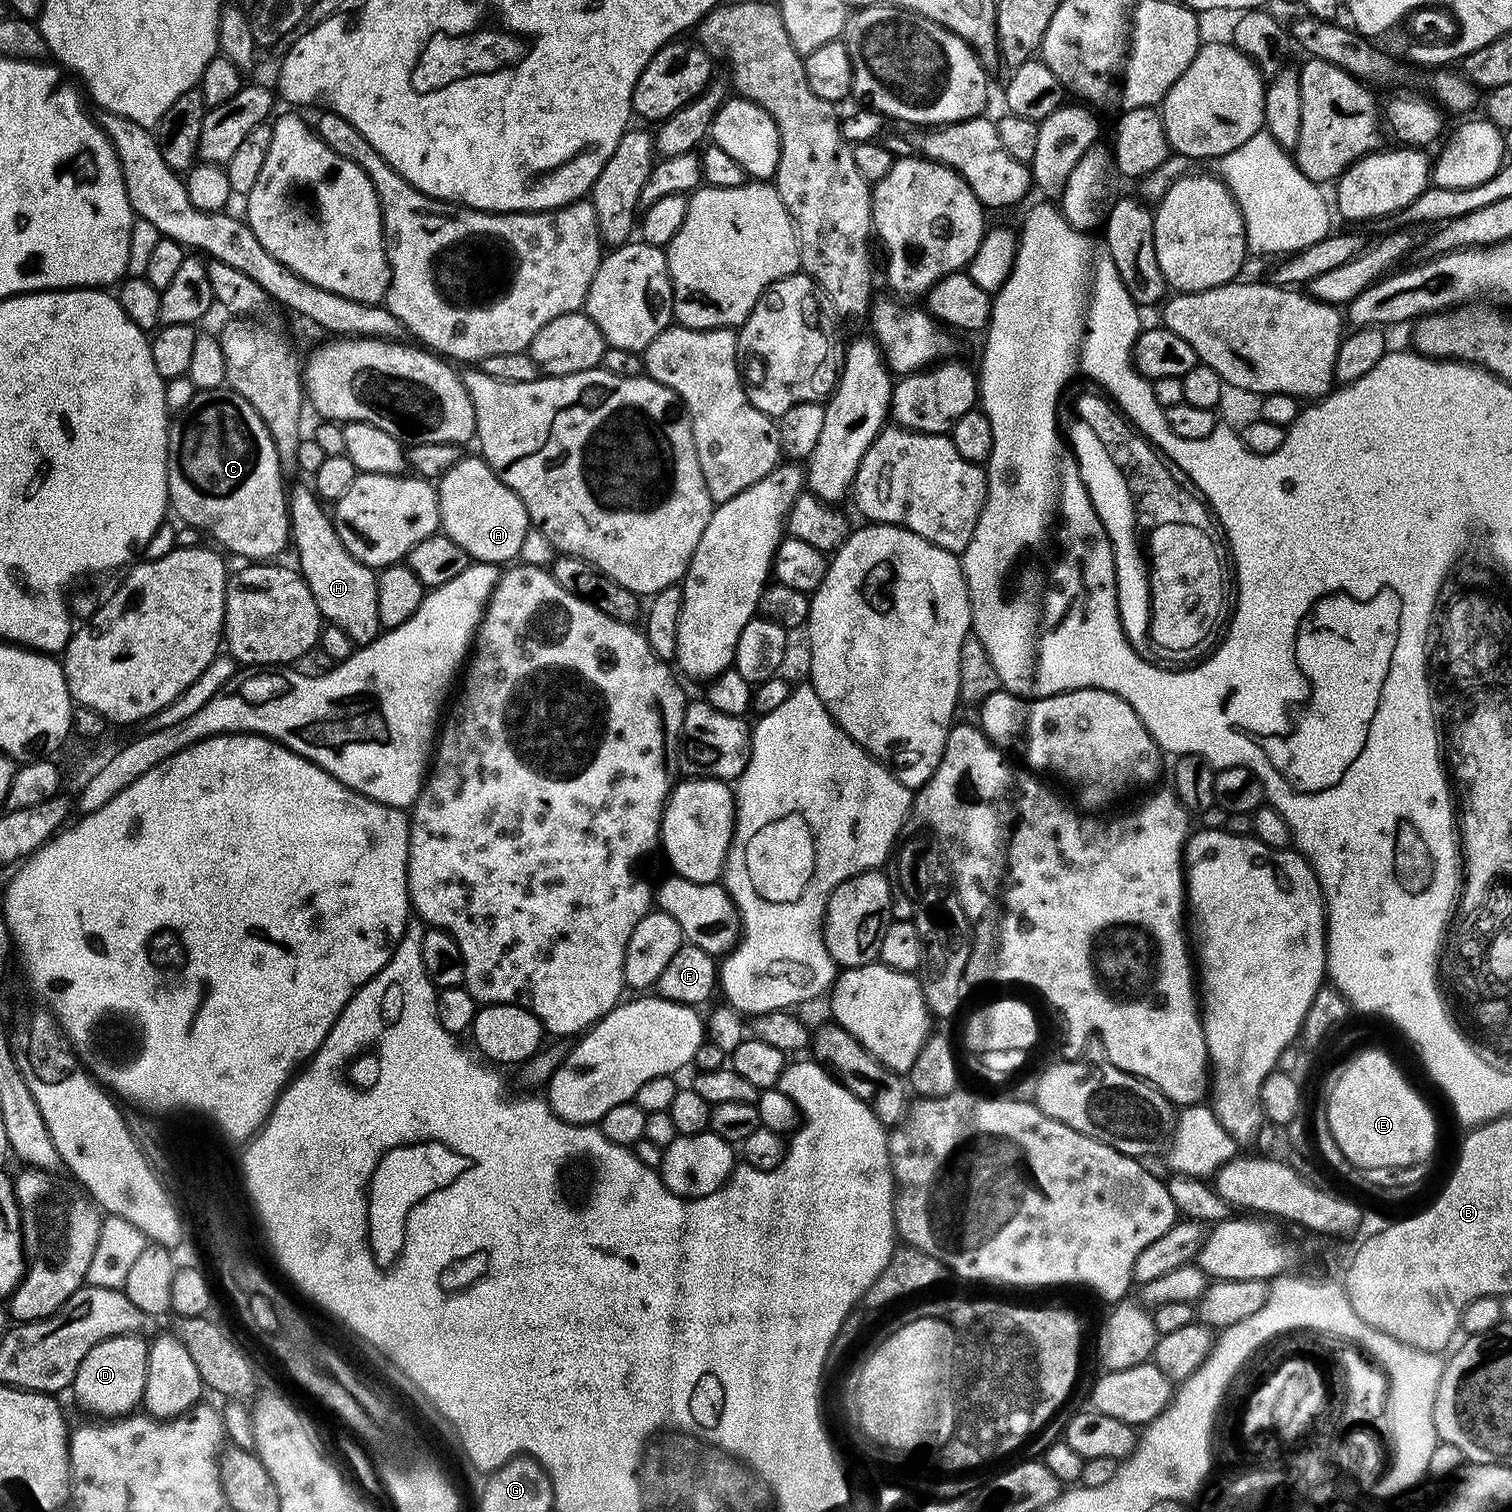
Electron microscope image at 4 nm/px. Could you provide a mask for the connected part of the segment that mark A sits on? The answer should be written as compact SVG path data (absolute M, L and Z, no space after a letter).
M464 456L439 479L437 496L441 531L471 559L497 566L511 563L522 550L531 520L525 504L496 475L483 457Z

